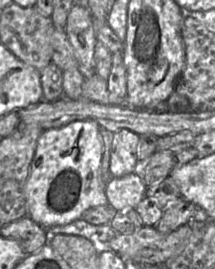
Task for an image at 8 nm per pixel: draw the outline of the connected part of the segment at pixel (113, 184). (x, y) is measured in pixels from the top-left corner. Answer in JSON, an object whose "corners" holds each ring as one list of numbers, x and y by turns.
{"corners":[[135,171,114,177,105,187,108,205,115,211,135,208,146,196,146,188,142,177]]}

